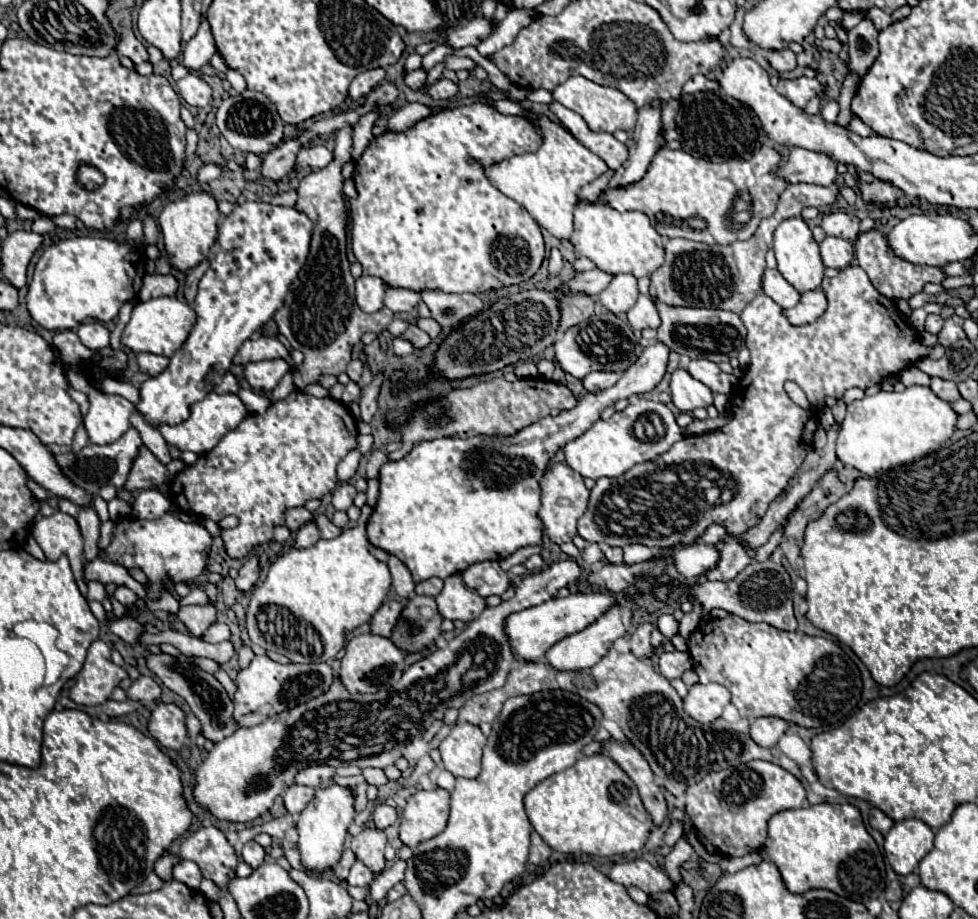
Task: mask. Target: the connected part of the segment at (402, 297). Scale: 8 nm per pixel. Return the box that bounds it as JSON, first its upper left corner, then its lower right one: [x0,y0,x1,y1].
[384,289,420,313]

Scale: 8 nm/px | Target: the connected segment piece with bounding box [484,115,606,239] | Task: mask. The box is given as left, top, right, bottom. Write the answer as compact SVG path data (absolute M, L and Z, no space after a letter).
M538 115L534 125L542 135L542 145L538 151L492 163L484 169L484 173L500 193L518 201L540 227L558 239L568 239L572 233L572 211L578 203L576 193L582 185L600 177L606 171L606 163L576 141L566 127L550 121L546 115Z

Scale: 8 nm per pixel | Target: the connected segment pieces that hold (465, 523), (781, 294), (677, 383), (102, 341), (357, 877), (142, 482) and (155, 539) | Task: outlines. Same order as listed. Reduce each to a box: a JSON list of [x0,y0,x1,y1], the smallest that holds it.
[[366,343,670,583],[762,269,800,309],[670,369,712,411],[76,321,110,349],[348,861,374,887],[126,445,186,491],[100,513,212,597]]

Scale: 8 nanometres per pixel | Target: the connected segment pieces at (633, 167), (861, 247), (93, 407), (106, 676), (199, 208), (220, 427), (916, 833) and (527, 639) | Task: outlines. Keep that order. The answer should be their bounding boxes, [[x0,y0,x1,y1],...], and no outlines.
[[608,103,662,187],[856,229,944,299],[67,369,136,445],[70,639,128,705],[160,193,220,271],[160,393,246,455],[884,819,934,875],[504,593,614,661]]

